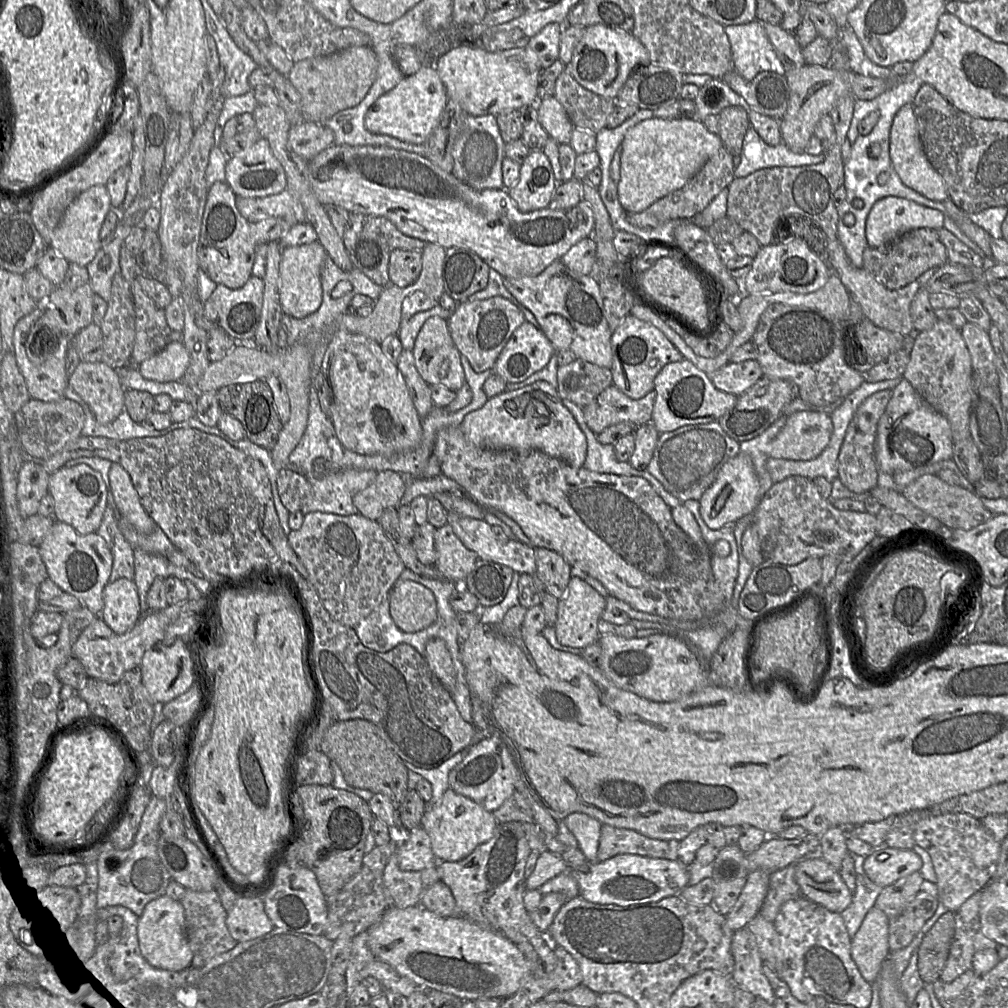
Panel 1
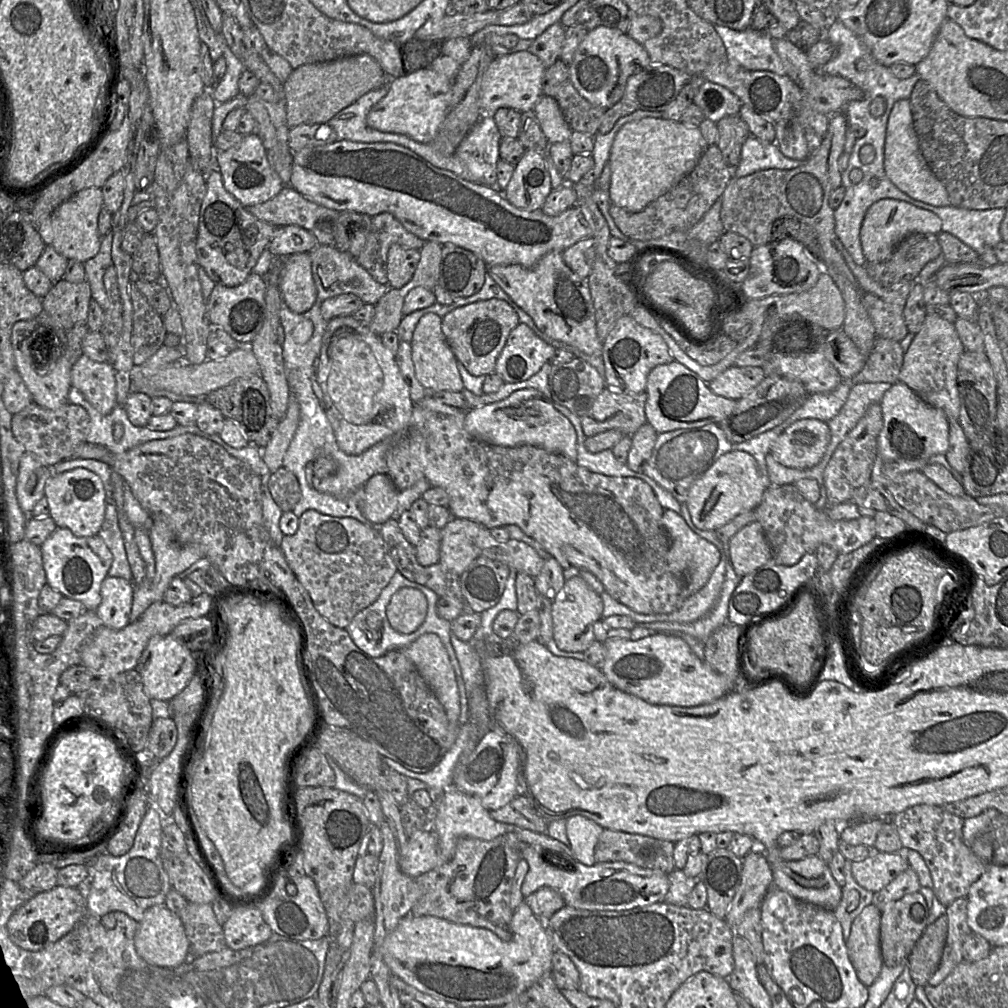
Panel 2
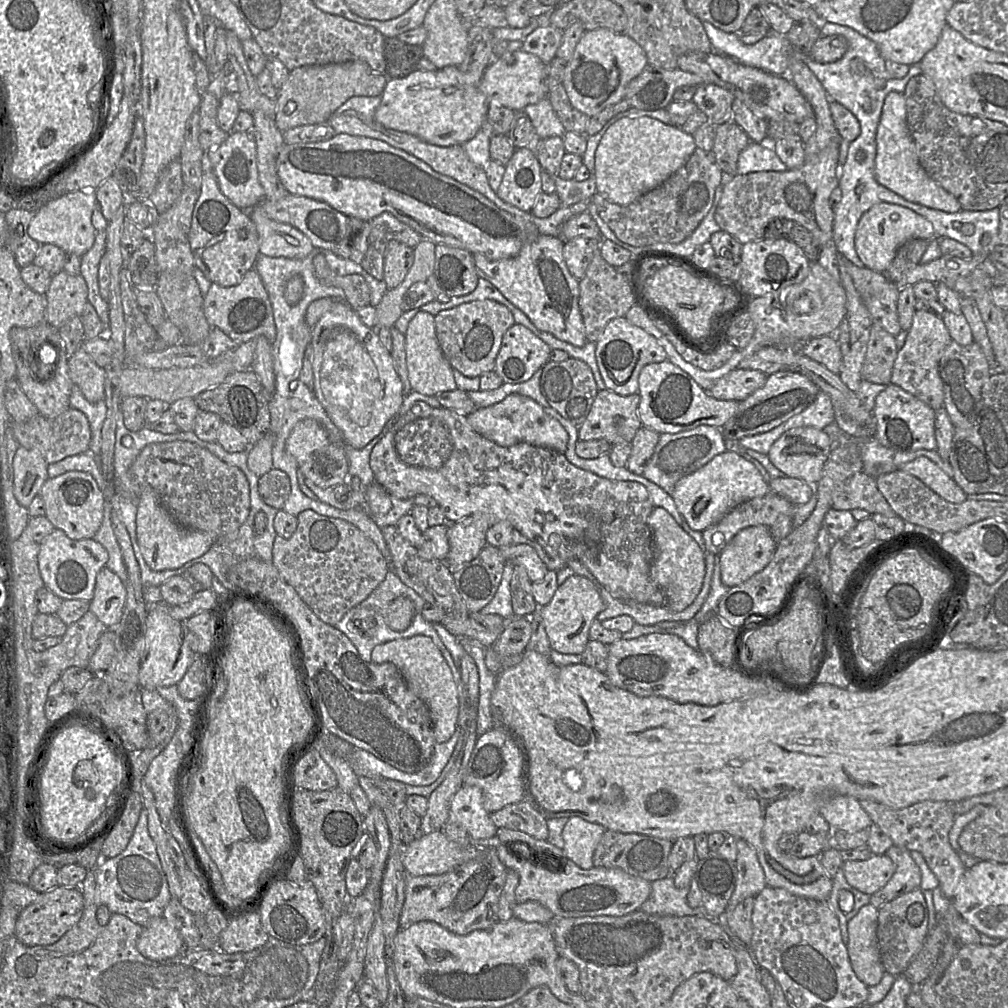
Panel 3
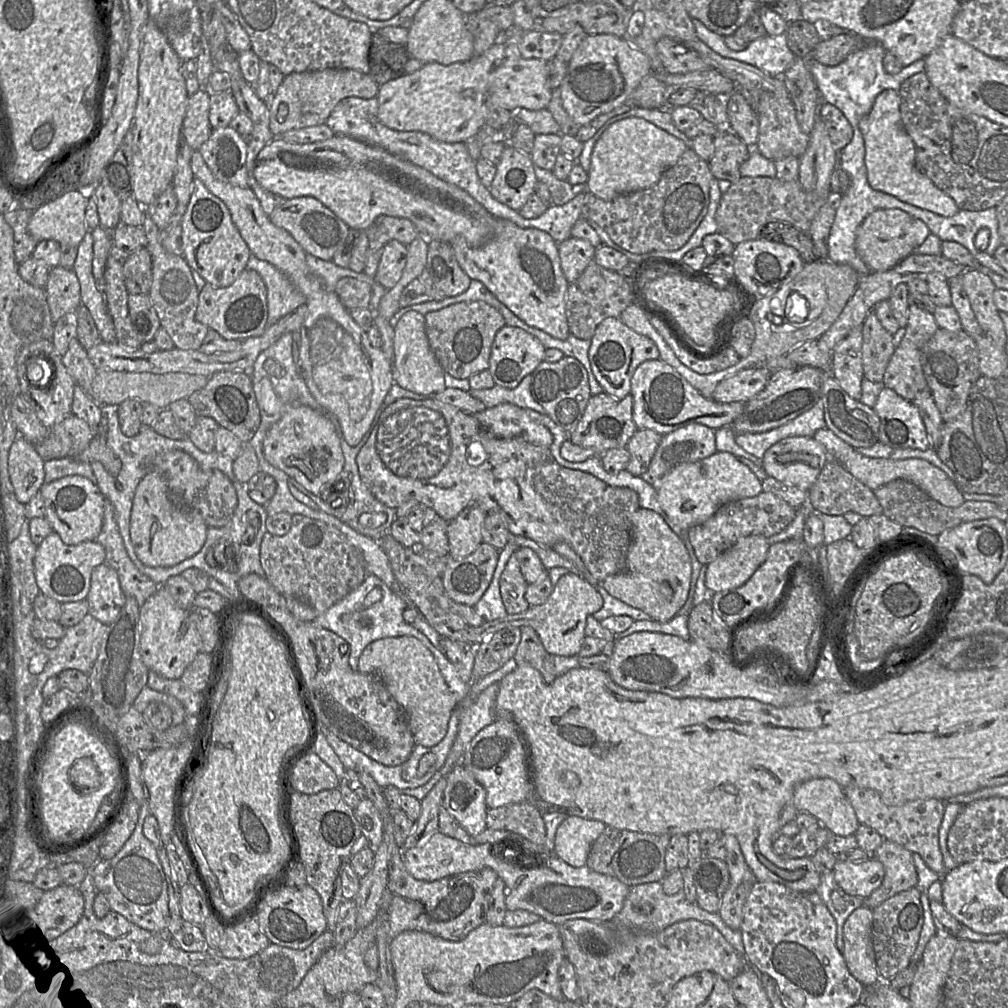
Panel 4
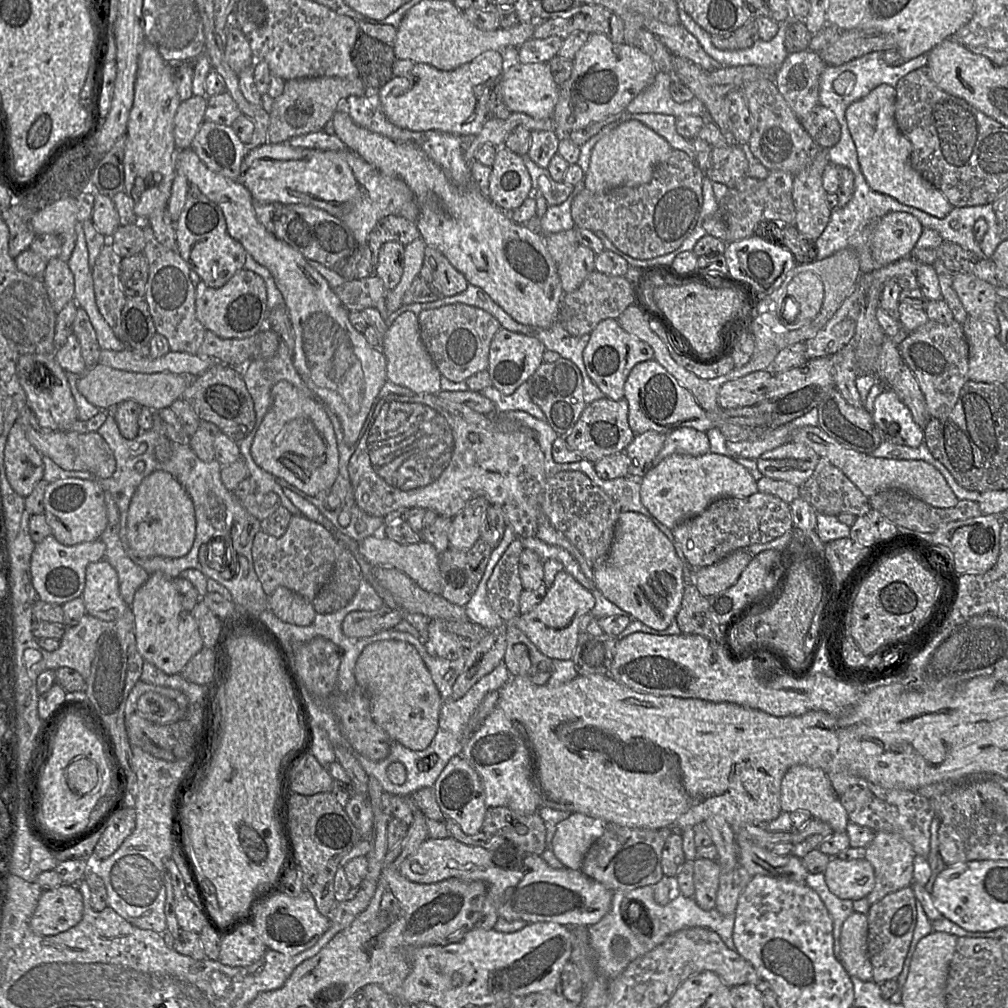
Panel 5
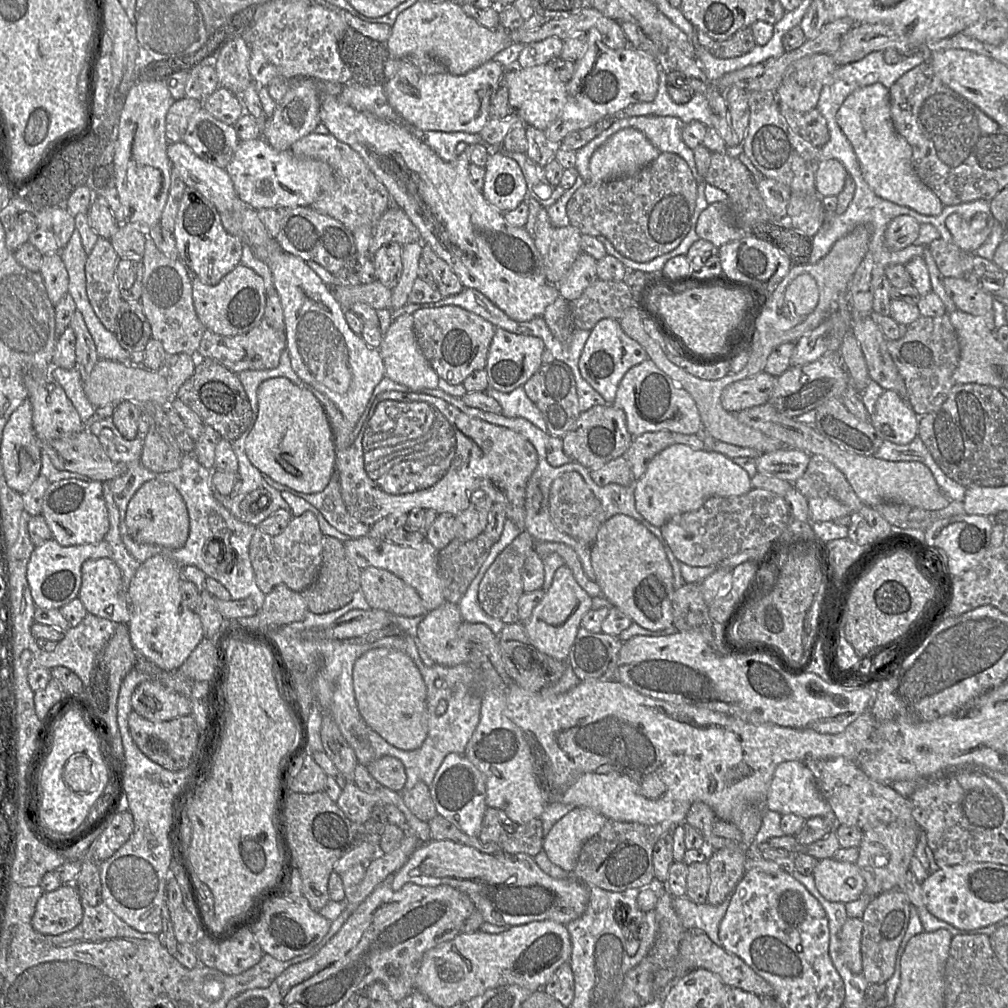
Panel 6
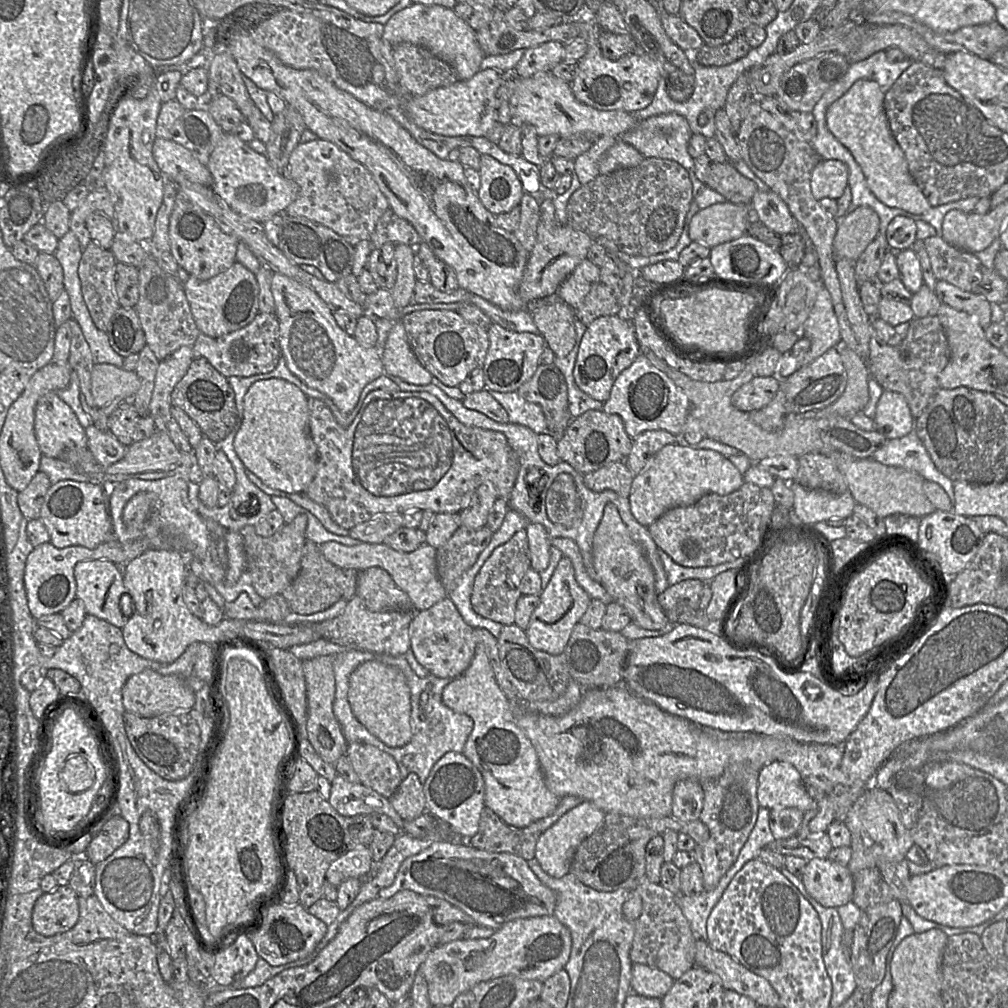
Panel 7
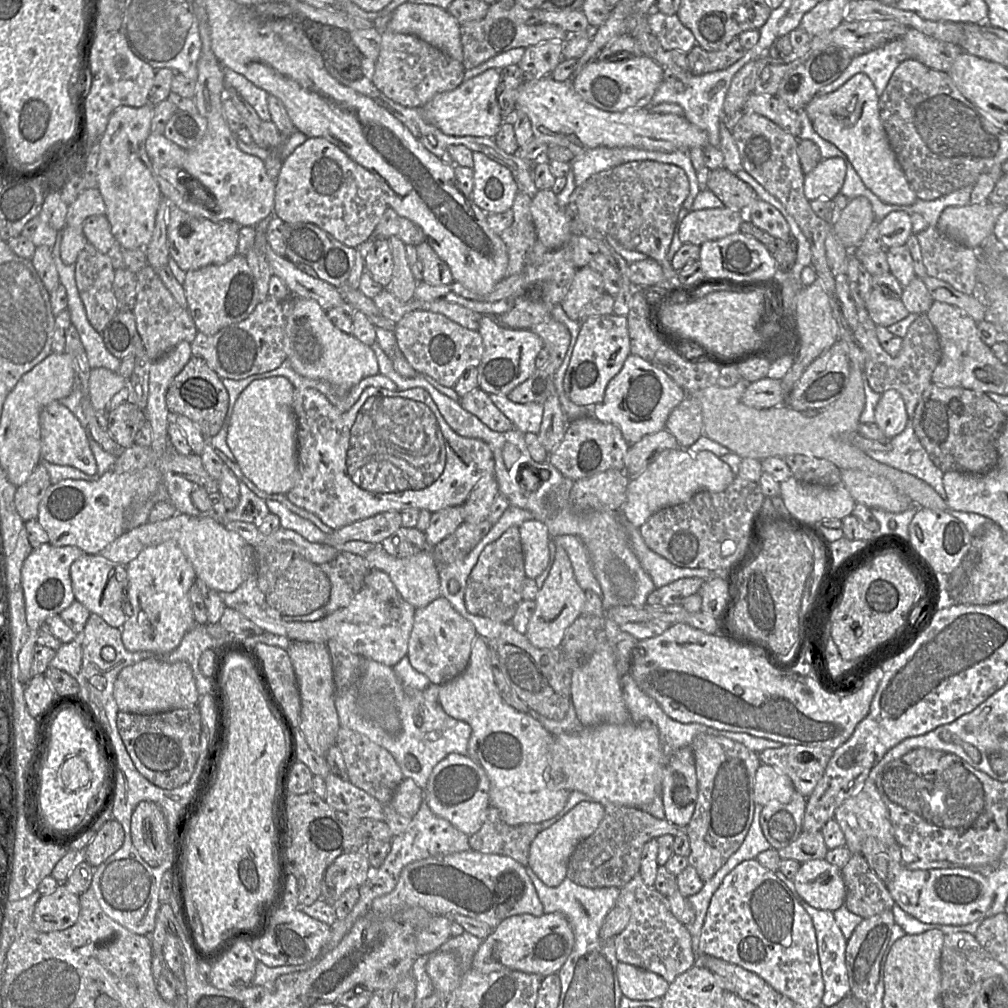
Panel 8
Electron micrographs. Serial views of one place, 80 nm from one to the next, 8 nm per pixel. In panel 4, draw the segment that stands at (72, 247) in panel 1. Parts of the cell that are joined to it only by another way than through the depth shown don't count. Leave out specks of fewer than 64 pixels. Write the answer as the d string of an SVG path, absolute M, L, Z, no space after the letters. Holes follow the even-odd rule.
M94 187L79 188L32 212L28 233L37 241L55 240L77 247L89 232L85 211L93 193Z

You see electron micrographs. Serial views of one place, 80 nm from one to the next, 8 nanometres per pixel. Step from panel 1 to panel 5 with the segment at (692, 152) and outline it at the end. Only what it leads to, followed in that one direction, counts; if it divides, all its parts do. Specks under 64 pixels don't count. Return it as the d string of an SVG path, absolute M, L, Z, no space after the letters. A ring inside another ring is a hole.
M637 120L619 124L593 147L585 187L595 193L608 192L622 186L639 186L650 182L655 168L665 161L673 148L652 129Z

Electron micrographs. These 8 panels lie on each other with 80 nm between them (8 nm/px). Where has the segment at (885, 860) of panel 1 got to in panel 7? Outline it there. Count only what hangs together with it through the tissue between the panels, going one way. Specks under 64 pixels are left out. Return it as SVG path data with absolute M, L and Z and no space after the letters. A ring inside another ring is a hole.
M814 858L807 862L800 878L808 894L824 907L838 908L852 901L853 874L847 866Z

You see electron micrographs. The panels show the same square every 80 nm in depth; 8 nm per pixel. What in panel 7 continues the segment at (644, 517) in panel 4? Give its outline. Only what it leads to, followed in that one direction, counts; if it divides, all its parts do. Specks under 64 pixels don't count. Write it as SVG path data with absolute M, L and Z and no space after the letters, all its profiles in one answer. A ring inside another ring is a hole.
M607 504L604 509L593 538L592 553L599 583L614 602L626 609L631 622L646 630L662 630L669 627L669 619L657 601L654 570L613 504Z

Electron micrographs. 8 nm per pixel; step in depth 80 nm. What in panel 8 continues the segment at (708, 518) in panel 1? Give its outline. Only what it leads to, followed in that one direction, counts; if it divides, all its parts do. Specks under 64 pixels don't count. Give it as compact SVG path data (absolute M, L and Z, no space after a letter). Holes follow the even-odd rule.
M684 448L665 449L635 478L630 478L625 503L620 511L639 528L657 511L684 503L701 491L722 492L734 480L731 467L710 451L691 452Z

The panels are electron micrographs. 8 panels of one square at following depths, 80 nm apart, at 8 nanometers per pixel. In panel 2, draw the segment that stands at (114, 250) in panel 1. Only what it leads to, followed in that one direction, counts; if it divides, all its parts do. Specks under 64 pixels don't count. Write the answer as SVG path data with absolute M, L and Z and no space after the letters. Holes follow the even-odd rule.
M112 231L101 237L99 252L84 263L86 281L90 284L92 300L96 301L103 310L109 307L103 276L106 269L112 264L111 248Z

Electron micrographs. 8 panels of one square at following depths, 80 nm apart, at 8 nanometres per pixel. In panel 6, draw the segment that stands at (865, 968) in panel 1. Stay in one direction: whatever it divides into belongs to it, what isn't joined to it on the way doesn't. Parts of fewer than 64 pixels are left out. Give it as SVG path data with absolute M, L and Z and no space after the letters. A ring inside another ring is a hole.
M847 918L839 931L840 954L846 966L856 975L862 972L862 919Z

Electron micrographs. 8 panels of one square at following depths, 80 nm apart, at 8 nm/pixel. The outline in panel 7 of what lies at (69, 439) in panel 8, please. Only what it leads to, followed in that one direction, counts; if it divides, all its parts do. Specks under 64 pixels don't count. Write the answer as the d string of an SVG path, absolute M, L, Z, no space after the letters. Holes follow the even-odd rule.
M49 392L37 402L34 431L42 455L52 458L60 458L65 449L88 447L85 428L82 427L71 407L60 398L57 392Z

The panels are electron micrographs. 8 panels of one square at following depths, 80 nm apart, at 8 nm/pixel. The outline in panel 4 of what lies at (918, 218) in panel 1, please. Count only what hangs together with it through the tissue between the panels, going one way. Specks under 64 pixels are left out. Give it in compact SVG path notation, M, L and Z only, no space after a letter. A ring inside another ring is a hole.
M880 209L869 214L856 230L855 249L862 261L874 272L893 268L915 252L928 235L929 227L920 219L900 209Z

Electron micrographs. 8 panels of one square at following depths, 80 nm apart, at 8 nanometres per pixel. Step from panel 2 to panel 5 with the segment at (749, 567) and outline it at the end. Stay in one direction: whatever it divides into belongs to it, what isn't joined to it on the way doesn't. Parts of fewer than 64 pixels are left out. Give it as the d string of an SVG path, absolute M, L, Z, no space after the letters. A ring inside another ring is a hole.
M738 549L712 565L699 568L694 579L697 589L705 597L728 589L753 557L746 549Z

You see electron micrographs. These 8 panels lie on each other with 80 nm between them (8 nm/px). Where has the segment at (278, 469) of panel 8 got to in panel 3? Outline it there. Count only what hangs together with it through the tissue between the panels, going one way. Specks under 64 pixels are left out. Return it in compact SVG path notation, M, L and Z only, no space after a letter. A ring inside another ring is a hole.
M313 419L299 421L287 438L285 449L296 459L299 472L316 486L325 489L342 483L345 479L348 462L344 448L341 444L333 443L317 421Z

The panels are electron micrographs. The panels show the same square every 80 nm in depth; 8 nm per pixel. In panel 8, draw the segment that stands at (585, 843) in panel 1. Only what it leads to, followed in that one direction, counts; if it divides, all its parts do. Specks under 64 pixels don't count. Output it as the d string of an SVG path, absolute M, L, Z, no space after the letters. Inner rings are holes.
M581 801L550 827L537 834L529 849L528 866L545 885L556 887L566 878L571 854L582 840L595 832L604 813L603 804Z

